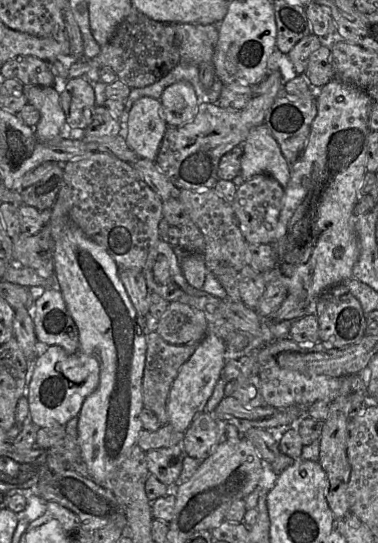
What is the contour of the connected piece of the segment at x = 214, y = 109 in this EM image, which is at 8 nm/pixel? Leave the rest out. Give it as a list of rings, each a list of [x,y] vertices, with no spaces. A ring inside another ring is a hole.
[[[278,70],[269,71],[267,91],[254,96],[240,110],[227,110],[217,104],[201,100],[196,116],[181,126],[167,126],[155,163],[178,189],[202,191],[213,189],[221,157],[243,143],[249,131],[264,123],[266,113],[275,99],[283,93],[284,82]]]

